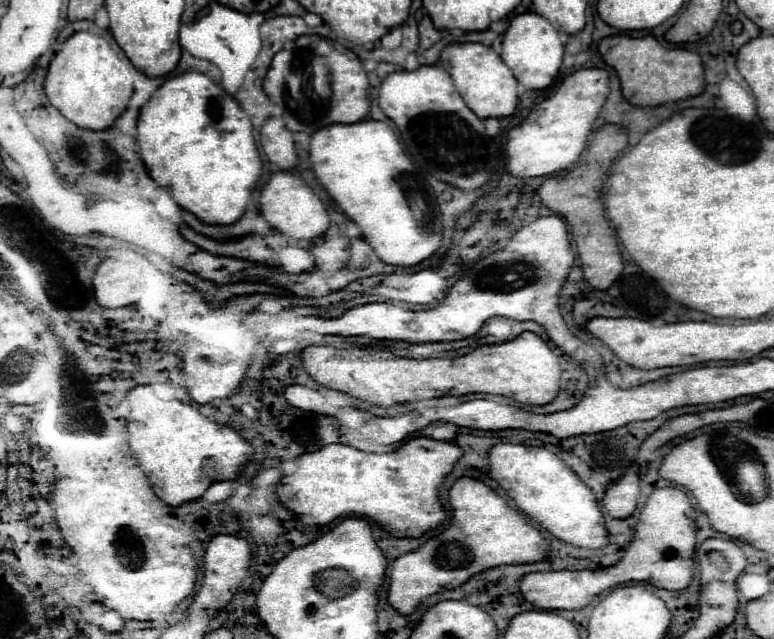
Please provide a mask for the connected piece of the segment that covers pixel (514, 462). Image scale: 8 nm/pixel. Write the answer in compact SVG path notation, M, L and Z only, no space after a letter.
M498 443L490 451L490 475L516 501L518 509L536 519L546 531L564 543L600 549L608 545L604 517L592 489L554 453L544 447Z

